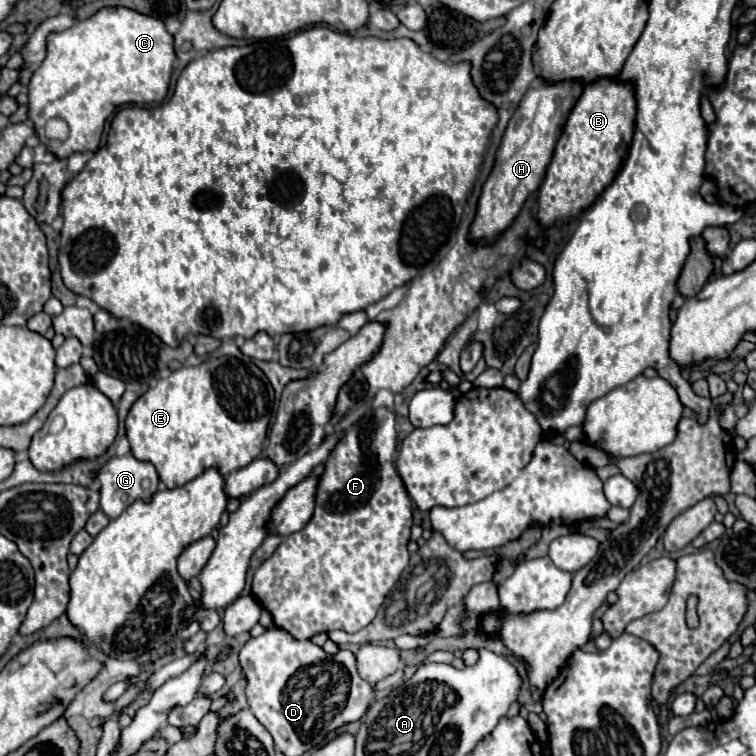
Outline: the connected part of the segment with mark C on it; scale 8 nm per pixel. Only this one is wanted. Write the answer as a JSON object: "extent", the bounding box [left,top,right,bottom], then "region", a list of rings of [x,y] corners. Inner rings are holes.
{"extent":[28,7,174,157],"region":[[[106,7],[96,15],[74,23],[70,29],[48,35],[48,53],[42,65],[34,71],[28,97],[30,97],[30,119],[36,127],[40,141],[56,157],[68,157],[76,151],[96,151],[106,119],[122,105],[128,103],[162,103],[170,89],[172,65],[174,65],[174,37],[168,33],[162,19],[138,13],[126,7]],[[60,117],[70,125],[70,135],[66,141],[54,141],[44,135],[44,125],[48,119]]]}

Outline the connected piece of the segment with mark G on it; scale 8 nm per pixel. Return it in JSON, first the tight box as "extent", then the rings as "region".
{"extent":[98,455,160,519],"region":[[[134,455],[112,457],[100,469],[98,481],[100,481],[100,507],[110,519],[116,519],[120,513],[126,511],[126,507],[130,507],[138,499],[148,503],[154,497],[154,493],[158,491],[158,487],[160,487],[160,479],[158,479],[158,473],[156,473],[154,465],[138,461]]]}

